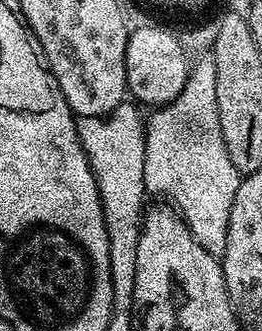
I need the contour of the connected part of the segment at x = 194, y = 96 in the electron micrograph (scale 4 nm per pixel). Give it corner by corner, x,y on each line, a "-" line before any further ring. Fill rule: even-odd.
203,55
199,62
190,66
190,73
181,93
167,105
156,108
152,117
145,121
147,138
145,139
145,187
148,194
157,196
170,203
175,212
182,217
193,239
209,251
209,255
222,258
225,243
229,239
229,211
233,211
233,199
241,174
229,159
225,139
221,135
221,123
217,115
217,67
215,60

